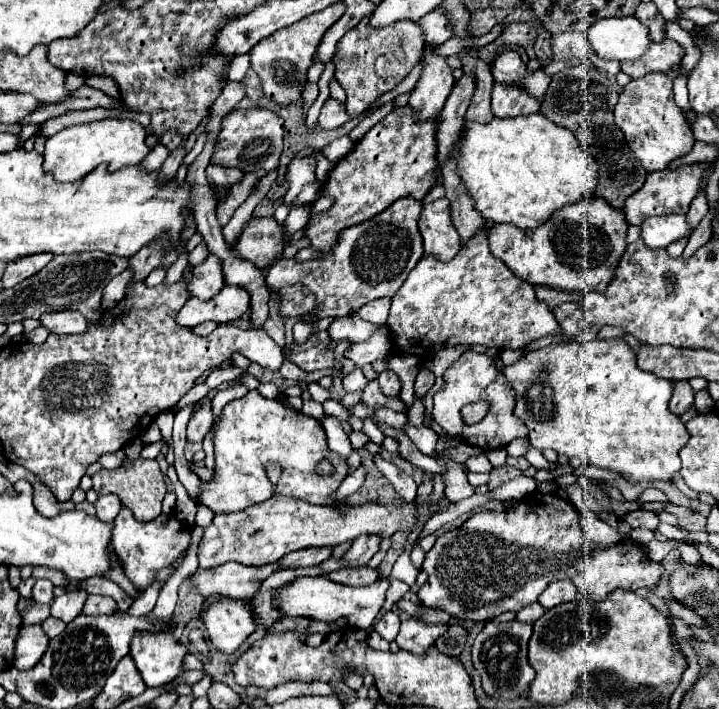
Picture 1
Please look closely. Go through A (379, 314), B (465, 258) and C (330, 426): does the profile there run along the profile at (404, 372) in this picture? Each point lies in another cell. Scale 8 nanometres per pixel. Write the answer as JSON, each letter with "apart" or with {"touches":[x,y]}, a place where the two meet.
{"A":"apart","B":{"touches":[409,354]},"C":"apart"}

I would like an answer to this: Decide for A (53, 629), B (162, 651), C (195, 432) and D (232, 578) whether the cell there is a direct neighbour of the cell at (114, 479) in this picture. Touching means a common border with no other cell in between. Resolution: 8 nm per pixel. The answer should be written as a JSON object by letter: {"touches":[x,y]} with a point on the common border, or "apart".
{"A":"apart","B":"apart","C":"apart","D":"apart"}

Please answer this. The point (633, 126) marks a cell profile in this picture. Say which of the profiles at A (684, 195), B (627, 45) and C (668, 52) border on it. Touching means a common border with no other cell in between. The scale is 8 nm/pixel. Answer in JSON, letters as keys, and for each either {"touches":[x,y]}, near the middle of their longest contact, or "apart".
{"A":{"touches":[657,170]},"B":"apart","C":{"touches":[651,72]}}

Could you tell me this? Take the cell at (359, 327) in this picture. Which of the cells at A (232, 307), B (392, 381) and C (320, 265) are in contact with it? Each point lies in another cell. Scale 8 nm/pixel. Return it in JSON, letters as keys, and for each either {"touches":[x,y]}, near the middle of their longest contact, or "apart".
{"A":"apart","B":"apart","C":{"touches":[346,314]}}

